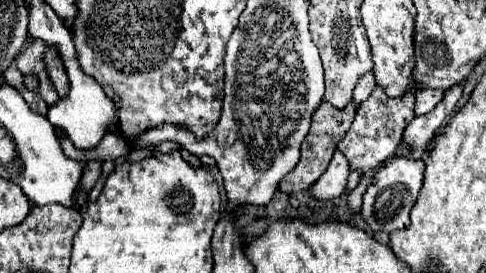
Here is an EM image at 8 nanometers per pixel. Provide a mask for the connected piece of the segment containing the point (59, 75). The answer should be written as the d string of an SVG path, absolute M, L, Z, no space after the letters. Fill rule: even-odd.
M47 49L47 63L49 63L49 77L51 77L51 81L53 81L53 87L57 89L57 93L59 93L59 97L65 97L65 93L67 93L67 73L65 73L65 67L63 67L63 63L61 63L61 57L59 57L59 53L55 51L55 49Z

